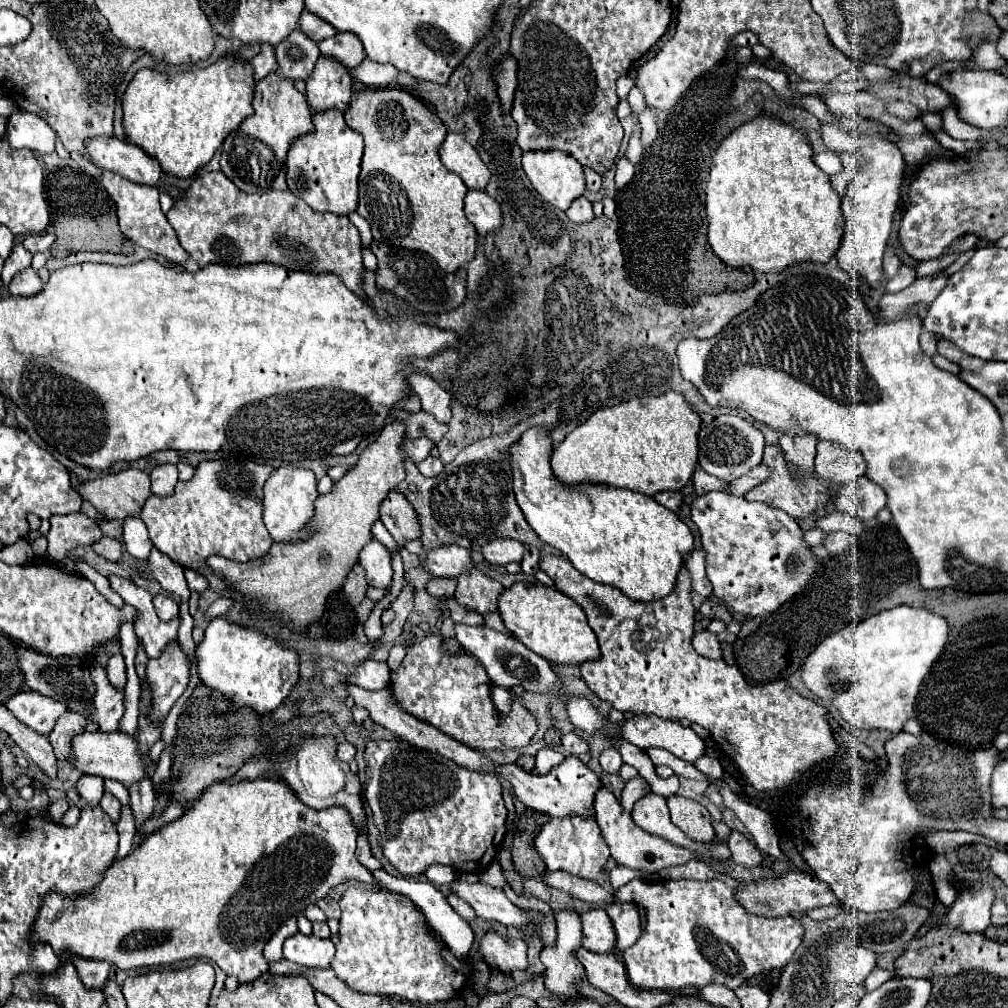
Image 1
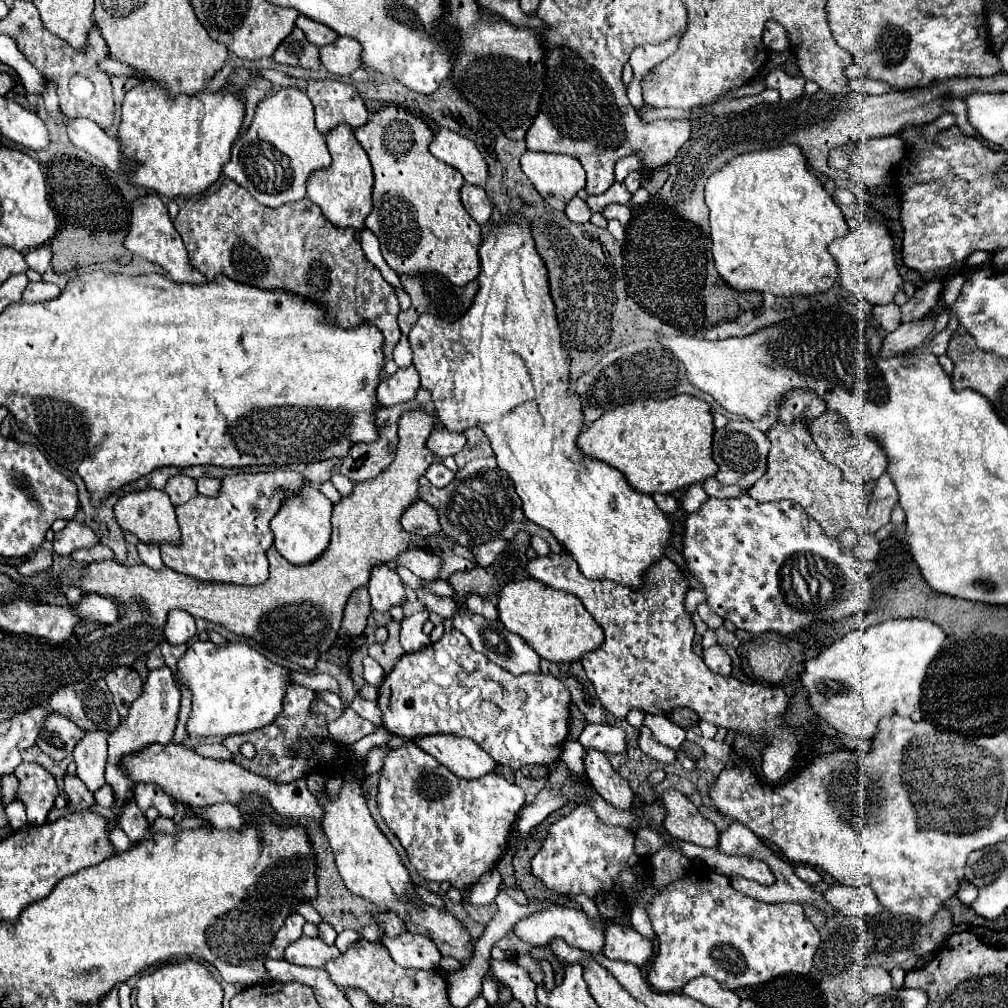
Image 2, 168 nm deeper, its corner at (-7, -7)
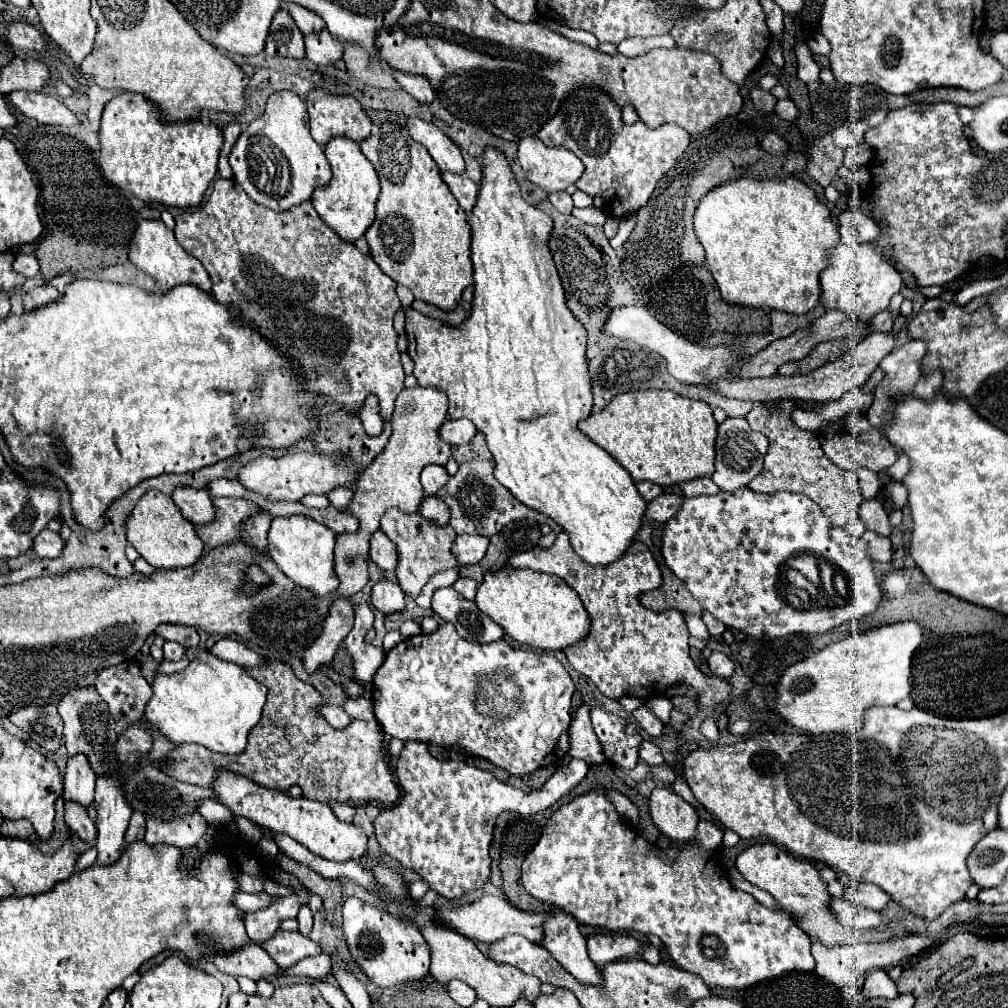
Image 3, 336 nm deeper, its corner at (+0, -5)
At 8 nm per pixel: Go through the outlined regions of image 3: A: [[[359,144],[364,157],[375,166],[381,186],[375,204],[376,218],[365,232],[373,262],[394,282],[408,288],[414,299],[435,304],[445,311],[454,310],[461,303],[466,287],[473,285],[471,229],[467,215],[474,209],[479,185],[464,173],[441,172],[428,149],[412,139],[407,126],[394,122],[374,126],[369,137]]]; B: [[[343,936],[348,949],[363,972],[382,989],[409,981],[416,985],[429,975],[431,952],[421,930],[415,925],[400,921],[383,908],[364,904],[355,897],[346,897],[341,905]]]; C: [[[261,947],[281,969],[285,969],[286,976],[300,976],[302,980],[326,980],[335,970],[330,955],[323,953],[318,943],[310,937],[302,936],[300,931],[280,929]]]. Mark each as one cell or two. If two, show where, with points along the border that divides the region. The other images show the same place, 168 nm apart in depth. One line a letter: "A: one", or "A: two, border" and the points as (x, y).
A: two, border (441, 172), (441, 178), (458, 204), (468, 213)
B: one
C: two, border (322, 953), (303, 957), (285, 969)

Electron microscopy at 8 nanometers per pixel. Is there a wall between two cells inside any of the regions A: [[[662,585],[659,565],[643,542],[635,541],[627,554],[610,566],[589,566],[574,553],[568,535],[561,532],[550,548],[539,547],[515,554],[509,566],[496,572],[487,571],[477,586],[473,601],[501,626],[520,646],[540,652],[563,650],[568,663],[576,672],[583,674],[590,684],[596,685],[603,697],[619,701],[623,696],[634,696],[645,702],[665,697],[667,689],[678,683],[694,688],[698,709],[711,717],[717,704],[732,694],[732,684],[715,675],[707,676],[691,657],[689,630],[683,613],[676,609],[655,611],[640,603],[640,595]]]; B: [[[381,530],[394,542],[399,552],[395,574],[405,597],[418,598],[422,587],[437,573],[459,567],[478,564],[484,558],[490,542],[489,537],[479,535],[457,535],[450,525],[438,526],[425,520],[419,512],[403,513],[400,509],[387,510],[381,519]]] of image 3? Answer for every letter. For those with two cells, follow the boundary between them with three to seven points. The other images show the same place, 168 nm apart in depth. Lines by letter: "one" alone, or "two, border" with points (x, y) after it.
A: two, border (509, 566), (558, 575), (576, 592), (589, 615), (590, 626), (585, 637), (563, 650)
B: two, border (457, 535), (450, 551), (458, 565)

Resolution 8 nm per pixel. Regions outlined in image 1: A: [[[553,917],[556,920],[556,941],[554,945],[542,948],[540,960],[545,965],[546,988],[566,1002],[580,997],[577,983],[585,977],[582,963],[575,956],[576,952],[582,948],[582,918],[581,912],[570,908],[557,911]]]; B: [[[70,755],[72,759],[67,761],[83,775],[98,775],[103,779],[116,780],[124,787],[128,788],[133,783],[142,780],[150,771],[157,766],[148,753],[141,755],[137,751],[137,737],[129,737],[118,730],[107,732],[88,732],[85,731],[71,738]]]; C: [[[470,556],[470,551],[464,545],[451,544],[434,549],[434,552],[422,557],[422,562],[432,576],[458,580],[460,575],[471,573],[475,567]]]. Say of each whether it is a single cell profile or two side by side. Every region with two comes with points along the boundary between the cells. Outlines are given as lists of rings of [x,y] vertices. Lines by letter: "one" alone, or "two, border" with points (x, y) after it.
A: one
B: one
C: one

